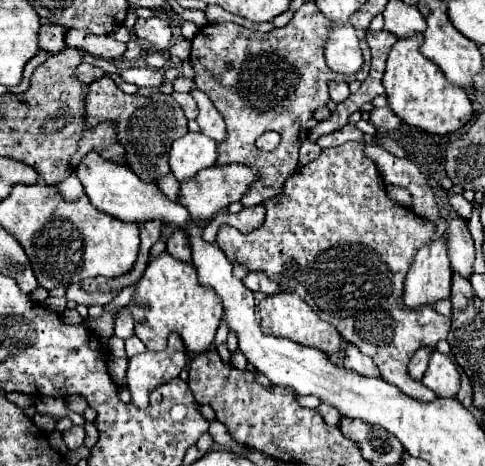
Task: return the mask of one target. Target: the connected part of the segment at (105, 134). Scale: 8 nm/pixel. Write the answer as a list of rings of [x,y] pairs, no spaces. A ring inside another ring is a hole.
[[[100,124],[100,126],[96,126],[96,130],[84,128],[84,138],[80,140],[80,148],[72,158],[72,166],[78,166],[80,156],[84,156],[92,150],[100,152],[108,160],[112,158],[114,162],[126,164],[126,154],[124,154],[124,148],[118,144],[114,124]]]

